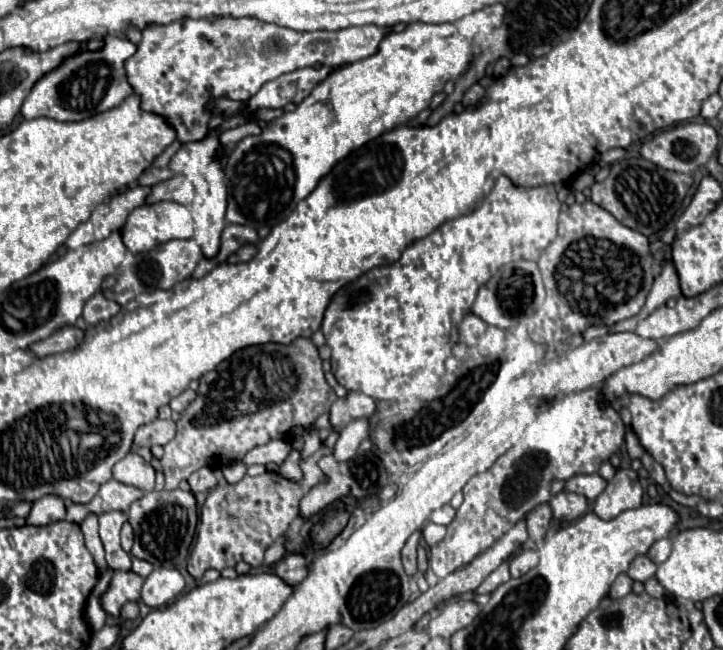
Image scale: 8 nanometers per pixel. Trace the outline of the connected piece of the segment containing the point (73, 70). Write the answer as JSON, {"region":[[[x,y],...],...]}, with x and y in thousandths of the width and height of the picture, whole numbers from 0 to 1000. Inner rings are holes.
{"region":[[[149,52],[141,58],[144,71],[141,77],[116,77],[102,86],[94,86],[86,92],[86,98],[66,114],[61,114],[47,135],[41,138],[39,151],[30,160],[30,178],[33,182],[72,182],[83,188],[97,188],[97,185],[116,185],[130,178],[130,163],[133,175],[152,169],[163,163],[174,148],[183,145],[183,132],[177,129],[172,95],[188,80],[188,68],[183,68],[172,55],[158,55]],[[108,135],[111,135],[111,160],[108,160]]]}

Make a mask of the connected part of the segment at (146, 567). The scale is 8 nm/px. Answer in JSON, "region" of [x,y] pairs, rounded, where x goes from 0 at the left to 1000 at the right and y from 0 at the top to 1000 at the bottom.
{"region":[[[183,858],[183,880],[194,883],[196,889],[202,889],[202,886],[205,886],[210,877],[213,877],[213,871],[210,871],[207,865],[194,862],[194,858]]]}

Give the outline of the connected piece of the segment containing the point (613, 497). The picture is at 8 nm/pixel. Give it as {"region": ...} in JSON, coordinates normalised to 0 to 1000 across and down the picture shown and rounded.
{"region":[[[855,723],[852,732],[841,742],[838,754],[822,772],[822,791],[833,800],[846,800],[855,791],[888,778],[888,748],[882,729],[869,723]]]}

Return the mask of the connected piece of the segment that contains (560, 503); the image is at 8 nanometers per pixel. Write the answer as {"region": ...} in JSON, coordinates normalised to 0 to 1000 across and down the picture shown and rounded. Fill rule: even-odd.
{"region":[[[775,757],[761,766],[761,782],[772,800],[797,800],[813,788],[813,769],[794,757]]]}

